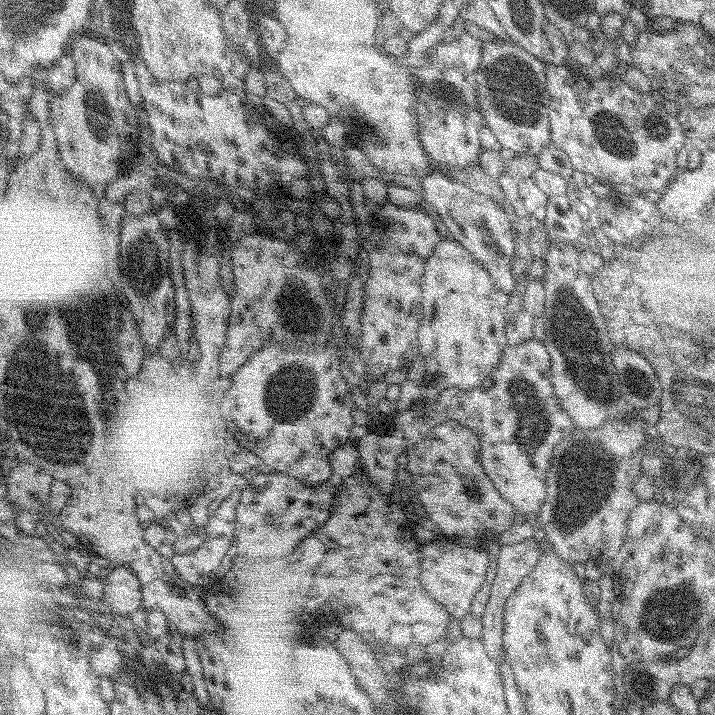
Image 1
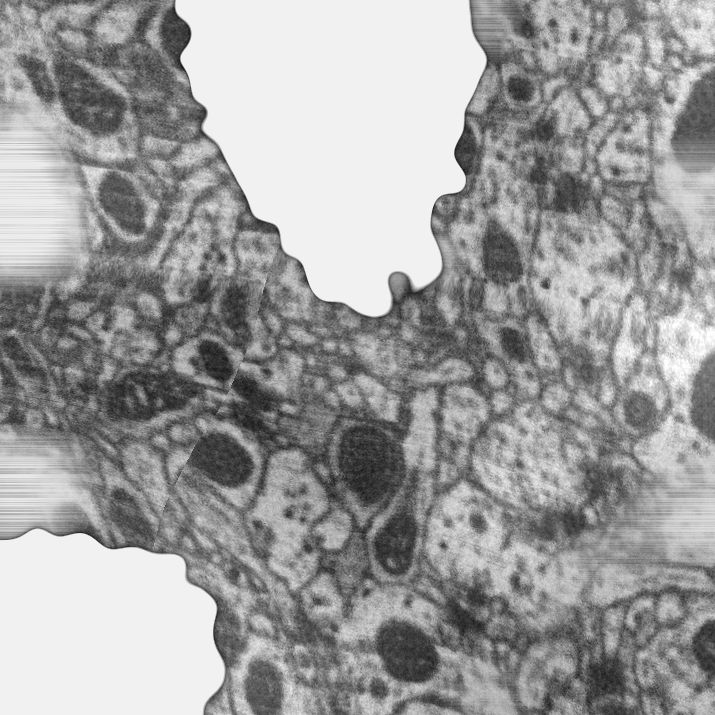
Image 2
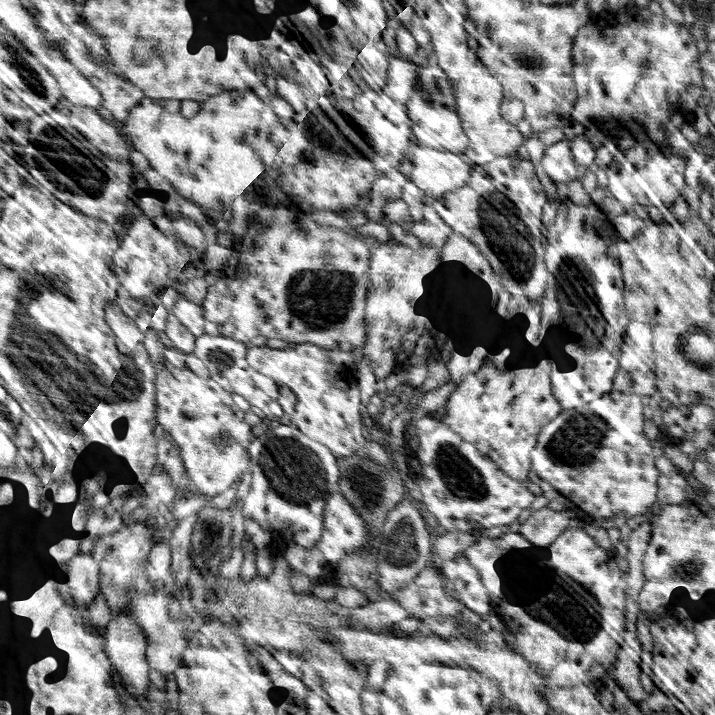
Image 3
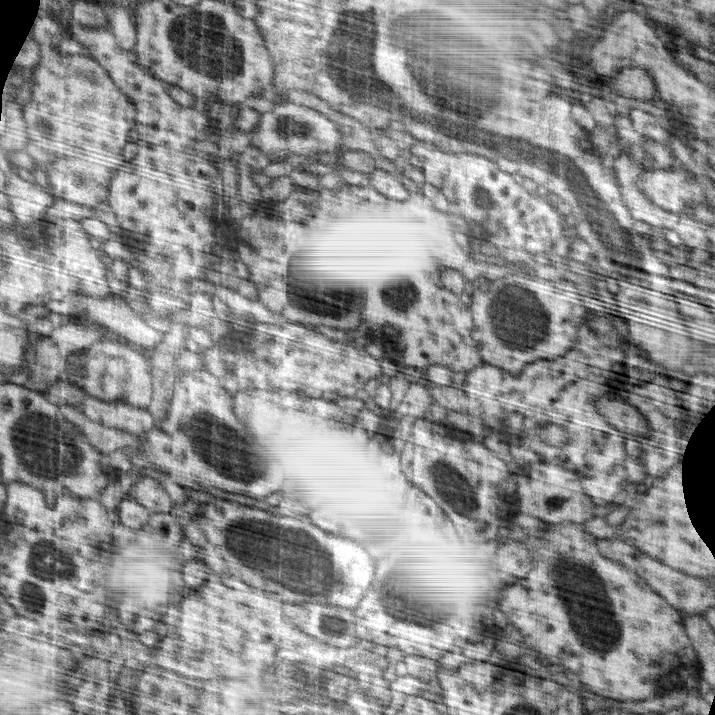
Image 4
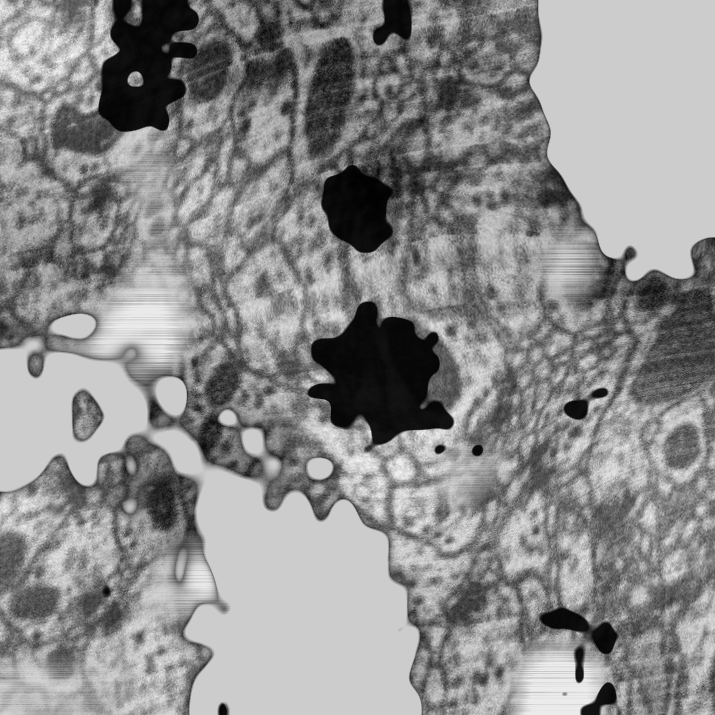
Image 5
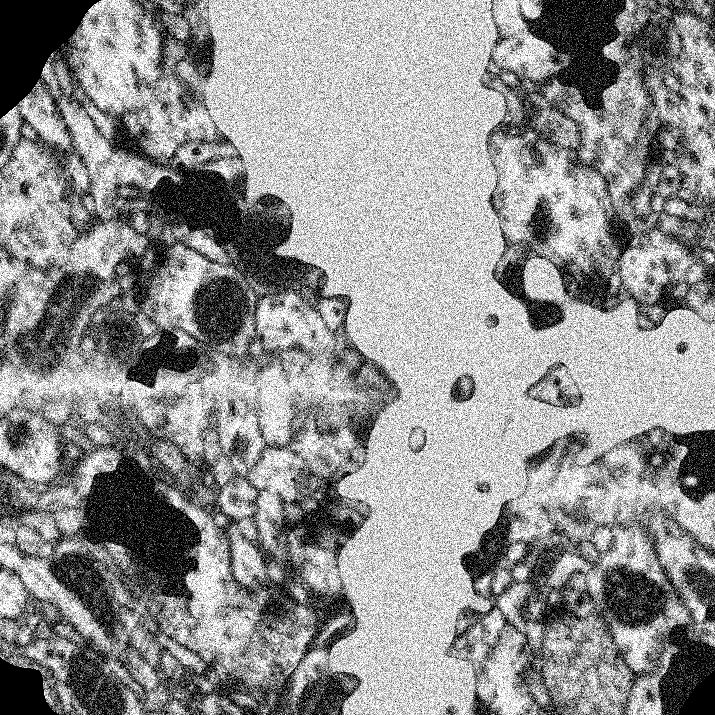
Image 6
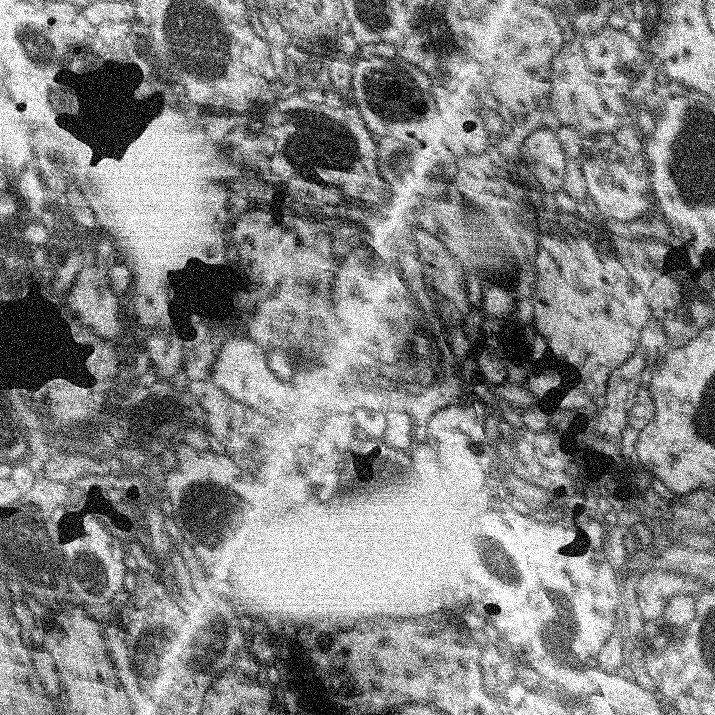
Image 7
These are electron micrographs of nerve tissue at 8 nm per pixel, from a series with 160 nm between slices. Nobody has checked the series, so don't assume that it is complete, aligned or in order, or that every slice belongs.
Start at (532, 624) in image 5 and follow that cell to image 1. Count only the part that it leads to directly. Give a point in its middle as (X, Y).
(194, 566)

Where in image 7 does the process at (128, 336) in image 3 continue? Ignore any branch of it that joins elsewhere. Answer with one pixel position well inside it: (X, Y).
(89, 296)

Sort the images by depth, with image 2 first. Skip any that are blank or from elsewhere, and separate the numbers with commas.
2, 7, 6, 3, 4, 1, 5

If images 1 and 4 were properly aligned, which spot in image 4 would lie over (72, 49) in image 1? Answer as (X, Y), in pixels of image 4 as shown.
(153, 3)

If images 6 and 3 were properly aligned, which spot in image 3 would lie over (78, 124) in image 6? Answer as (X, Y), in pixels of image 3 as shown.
(349, 705)

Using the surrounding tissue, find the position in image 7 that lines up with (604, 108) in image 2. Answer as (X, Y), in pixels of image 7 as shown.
(585, 134)

